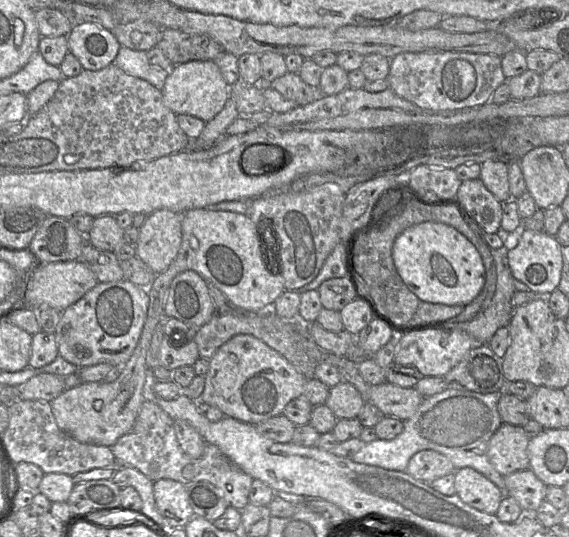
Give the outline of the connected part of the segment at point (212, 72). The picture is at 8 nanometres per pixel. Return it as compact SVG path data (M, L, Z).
M196 60L173 67L161 92L165 106L176 115L191 115L208 122L223 109L230 97L230 85L214 60Z

